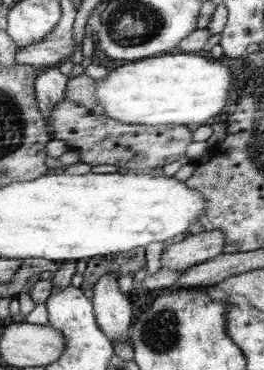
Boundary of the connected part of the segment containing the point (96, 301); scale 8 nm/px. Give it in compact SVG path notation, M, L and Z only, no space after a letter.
M105 274L99 282L95 283L95 286L93 286L91 289L93 292L92 303L95 305L95 316L100 326L100 330L104 331L105 335L107 335L112 341L122 341L124 337L129 336L129 342L131 342L130 326L131 316L133 315L131 312L131 301L129 301L129 299L125 297L123 293L121 293L117 280L118 279L113 274Z

